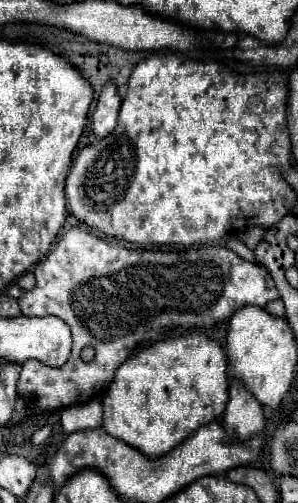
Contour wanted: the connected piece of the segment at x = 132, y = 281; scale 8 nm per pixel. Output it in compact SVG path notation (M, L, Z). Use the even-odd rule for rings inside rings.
M82 222L76 226L70 226L56 238L52 244L52 250L46 258L42 258L34 266L36 286L32 290L22 292L18 298L20 310L24 316L48 316L54 314L62 318L72 328L72 354L68 362L60 368L44 366L38 360L28 360L22 366L20 374L20 390L18 394L22 398L32 398L34 404L32 412L46 412L56 408L66 408L72 404L84 404L90 398L104 394L110 386L116 368L132 354L132 350L138 344L154 342L164 332L170 332L172 326L184 326L184 328L206 328L214 322L226 320L236 310L240 310L246 304L254 306L266 306L272 300L278 300L278 288L264 270L264 266L258 266L258 262L248 262L230 252L224 246L198 246L188 248L188 252L160 252L160 250L130 250L122 248L120 244L92 234ZM84 346L92 346L96 356L92 362L80 360L80 350Z

